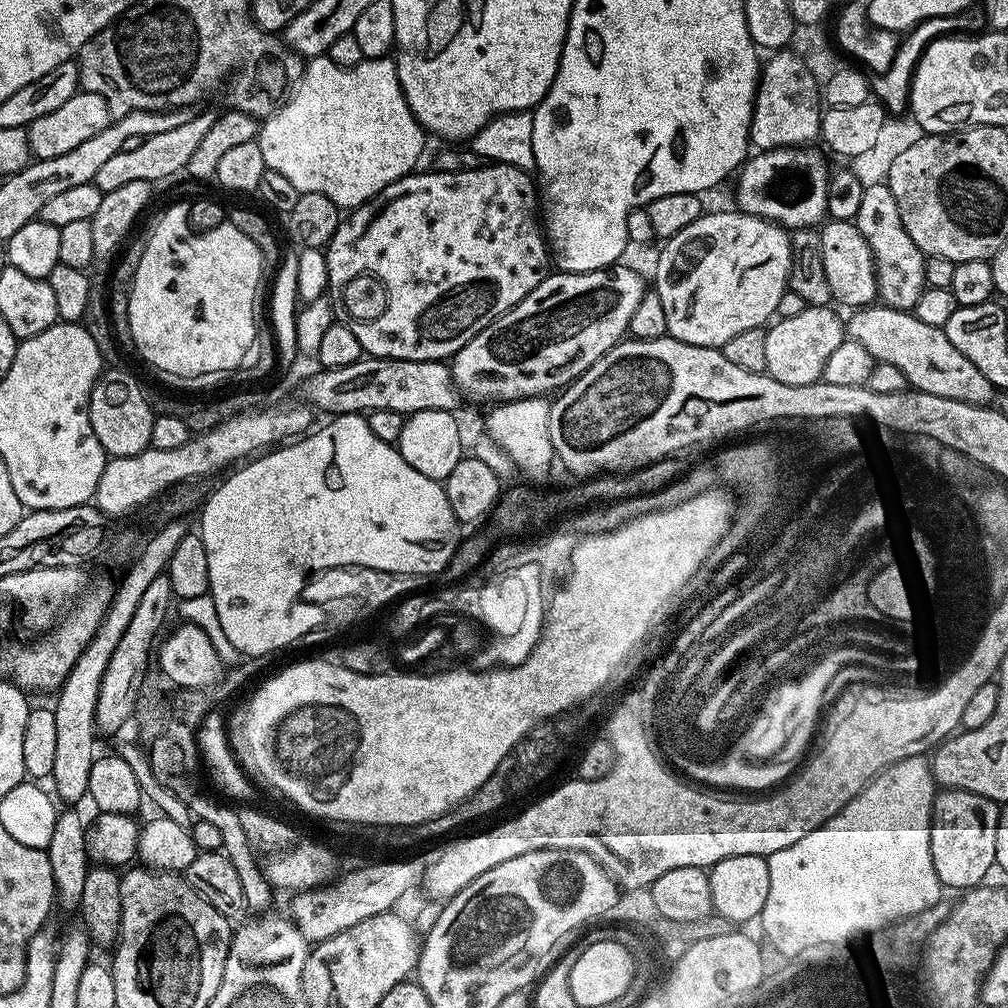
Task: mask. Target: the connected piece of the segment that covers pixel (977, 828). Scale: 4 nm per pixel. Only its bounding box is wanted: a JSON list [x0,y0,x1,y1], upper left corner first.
[930,788,1000,890]

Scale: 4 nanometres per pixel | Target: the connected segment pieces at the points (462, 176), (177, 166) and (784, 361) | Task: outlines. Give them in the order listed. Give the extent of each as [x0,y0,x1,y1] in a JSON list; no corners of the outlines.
[[324,163,550,361],[94,112,217,193],[764,306,846,386]]

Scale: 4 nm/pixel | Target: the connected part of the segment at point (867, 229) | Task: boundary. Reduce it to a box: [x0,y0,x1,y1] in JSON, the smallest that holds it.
[854,183,926,312]

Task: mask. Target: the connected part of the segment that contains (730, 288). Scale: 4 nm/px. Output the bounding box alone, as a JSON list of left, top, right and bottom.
[654,210,794,349]

